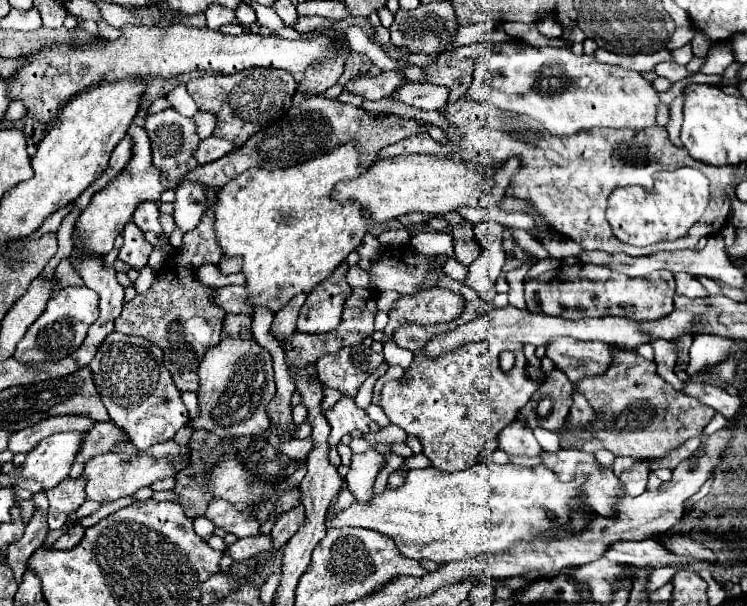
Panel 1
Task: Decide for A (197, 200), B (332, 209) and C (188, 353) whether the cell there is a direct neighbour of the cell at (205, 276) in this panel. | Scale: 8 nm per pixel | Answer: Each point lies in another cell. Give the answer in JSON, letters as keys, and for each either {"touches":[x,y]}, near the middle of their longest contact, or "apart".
{"A":"apart","B":{"touches":[245,277]},"C":{"touches":[198,276]}}

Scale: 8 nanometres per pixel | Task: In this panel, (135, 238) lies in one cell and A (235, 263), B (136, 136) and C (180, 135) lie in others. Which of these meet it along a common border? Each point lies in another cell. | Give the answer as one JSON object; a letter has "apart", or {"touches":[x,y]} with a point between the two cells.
{"A":"apart","B":{"touches":[125,226]},"C":"apart"}

